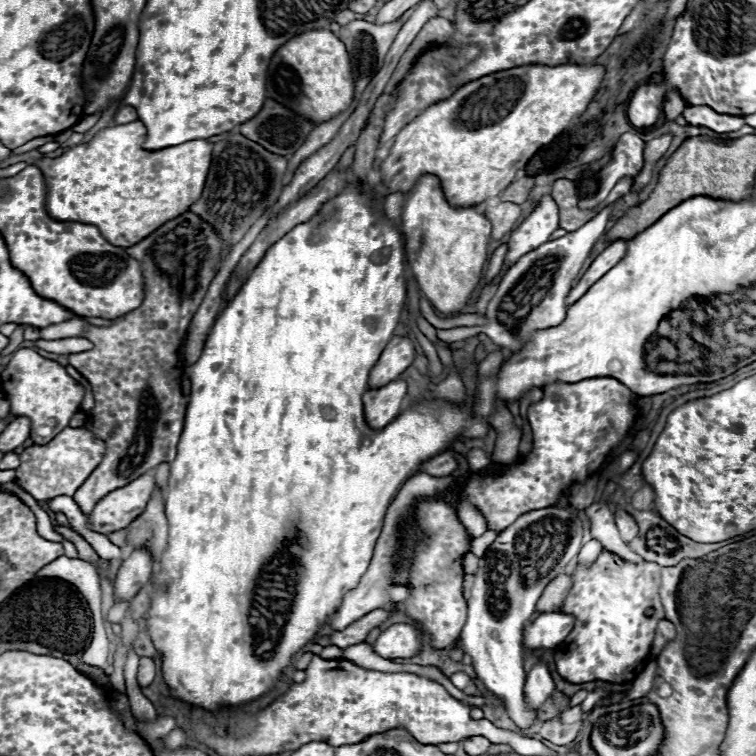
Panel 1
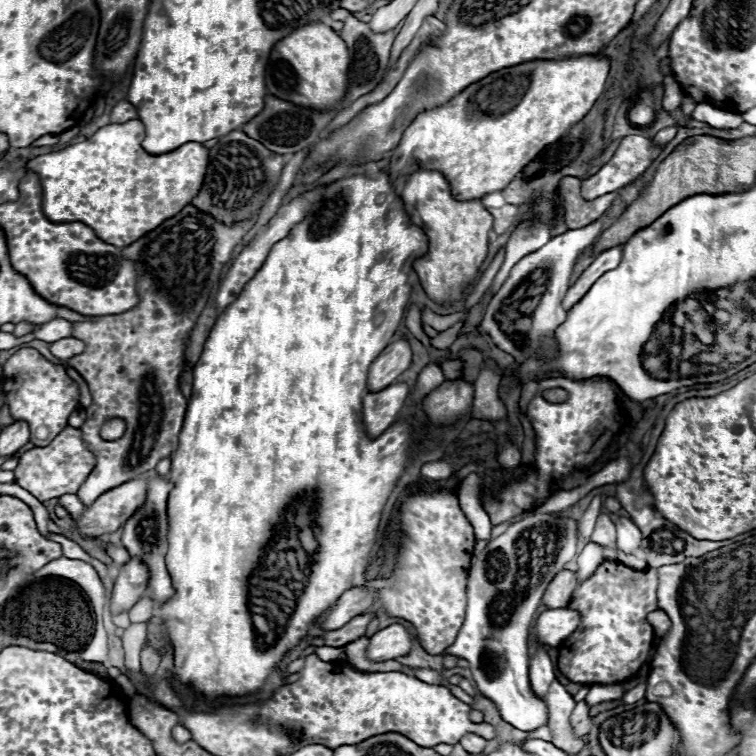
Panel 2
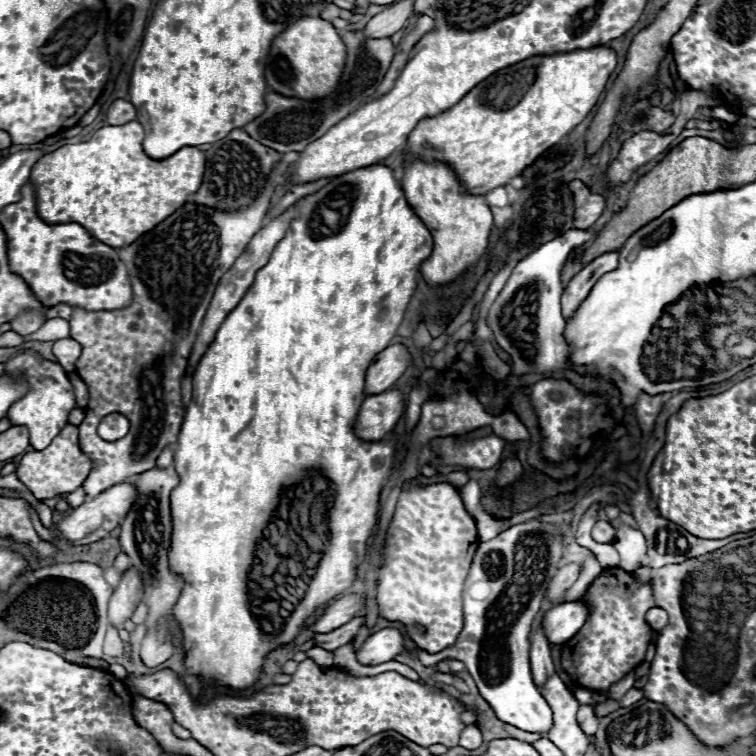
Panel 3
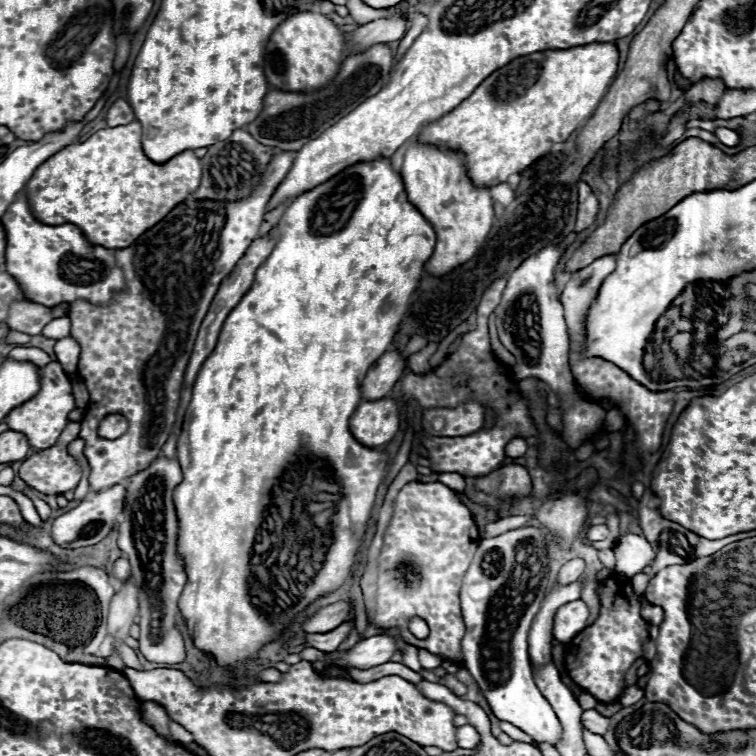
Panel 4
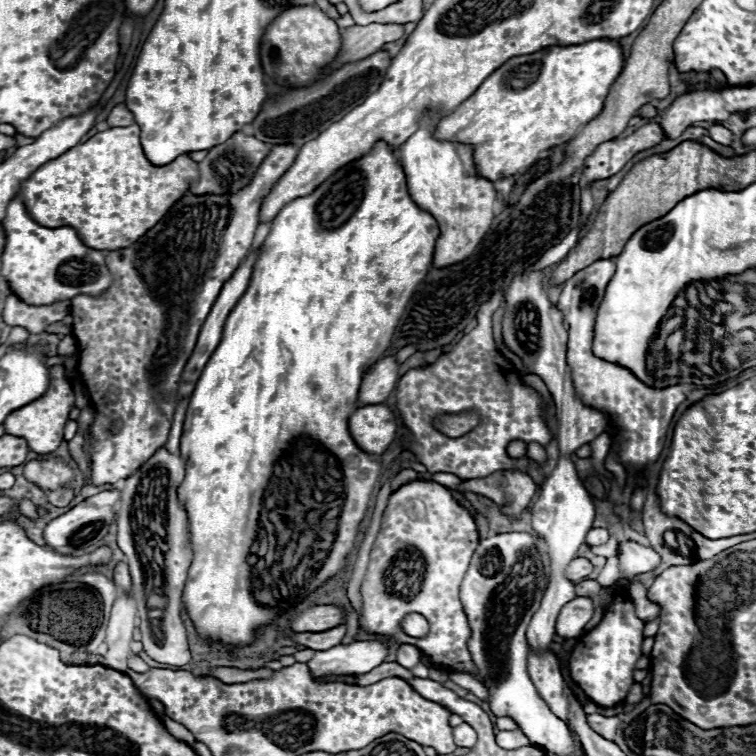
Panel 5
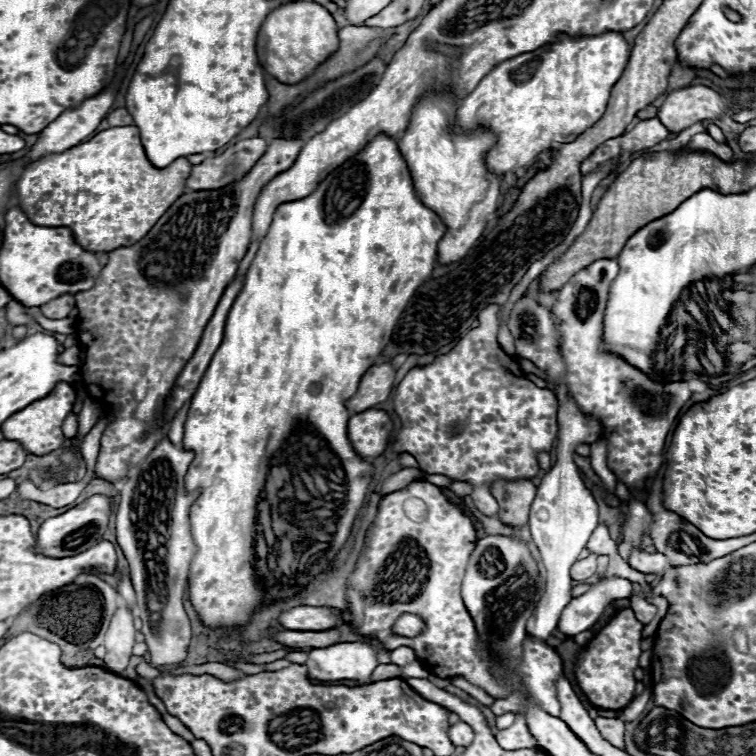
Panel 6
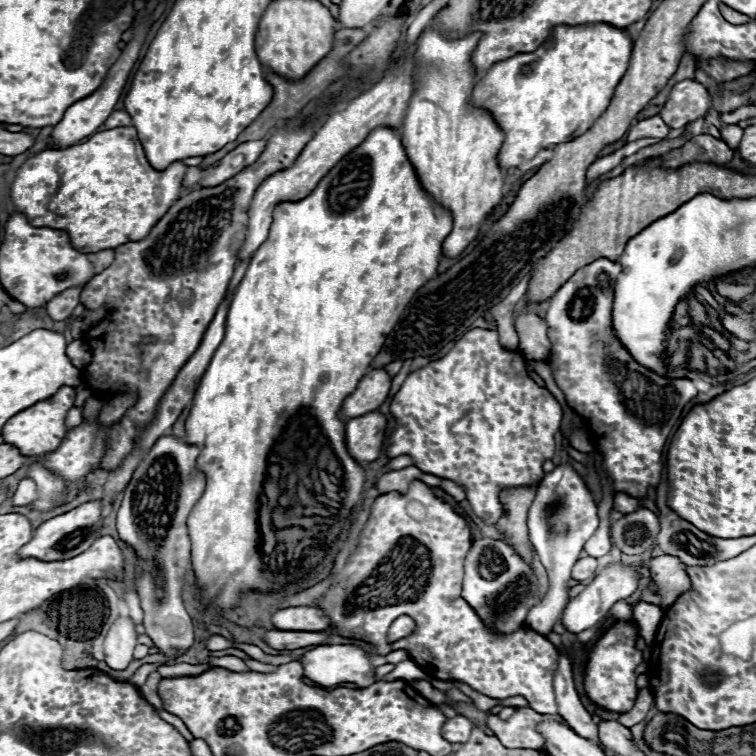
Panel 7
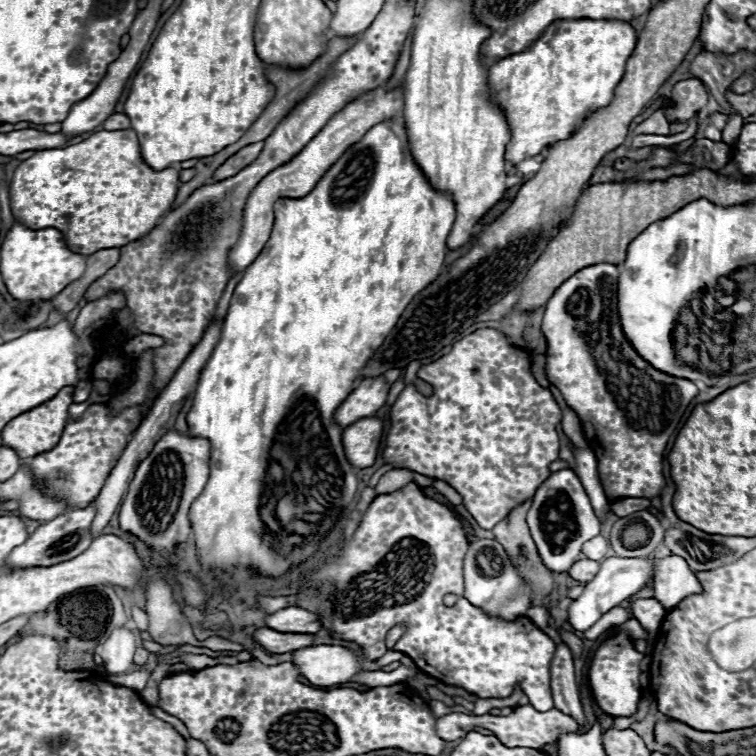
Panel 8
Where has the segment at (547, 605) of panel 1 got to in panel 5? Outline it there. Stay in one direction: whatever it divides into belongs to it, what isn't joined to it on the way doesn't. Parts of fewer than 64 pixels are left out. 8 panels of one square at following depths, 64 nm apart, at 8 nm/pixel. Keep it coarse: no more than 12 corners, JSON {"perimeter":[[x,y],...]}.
{"perimeter":[[574,558],[566,566],[570,582],[582,582],[592,572],[586,558]]}

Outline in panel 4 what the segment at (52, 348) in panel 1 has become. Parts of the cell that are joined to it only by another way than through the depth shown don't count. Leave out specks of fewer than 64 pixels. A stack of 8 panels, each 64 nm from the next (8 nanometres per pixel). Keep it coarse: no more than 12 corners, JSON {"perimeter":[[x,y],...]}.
{"perimeter":[[74,338],[56,342],[56,360],[66,374],[76,372],[80,346]]}

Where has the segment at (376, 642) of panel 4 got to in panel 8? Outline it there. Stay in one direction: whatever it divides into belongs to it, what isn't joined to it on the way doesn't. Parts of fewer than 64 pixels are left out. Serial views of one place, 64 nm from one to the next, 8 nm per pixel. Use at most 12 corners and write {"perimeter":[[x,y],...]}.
{"perimeter":[[306,646],[292,662],[314,686],[364,672],[344,646]]}

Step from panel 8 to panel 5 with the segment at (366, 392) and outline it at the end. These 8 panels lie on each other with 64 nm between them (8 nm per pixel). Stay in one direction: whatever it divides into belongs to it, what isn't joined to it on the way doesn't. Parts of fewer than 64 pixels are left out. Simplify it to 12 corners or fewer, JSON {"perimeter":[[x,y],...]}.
{"perimeter":[[394,356],[378,360],[362,378],[356,408],[380,404],[398,382]]}

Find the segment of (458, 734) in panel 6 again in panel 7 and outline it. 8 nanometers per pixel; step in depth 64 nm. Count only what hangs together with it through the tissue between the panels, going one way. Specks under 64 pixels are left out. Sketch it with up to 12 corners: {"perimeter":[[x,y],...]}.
{"perimeter":[[454,716],[444,726],[444,738],[452,744],[468,742],[474,724]]}

